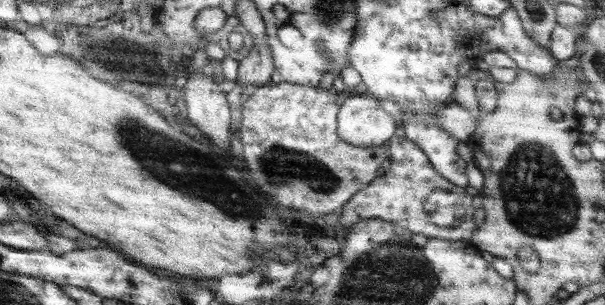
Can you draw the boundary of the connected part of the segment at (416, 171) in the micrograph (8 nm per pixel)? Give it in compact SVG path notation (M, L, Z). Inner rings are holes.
M392 135L385 143L387 155L389 155L390 166L384 171L382 176L376 177L371 183L368 183L363 189L356 191L343 207L341 207L341 215L339 215L339 225L343 227L351 227L353 223L361 221L361 219L383 219L389 223L395 223L395 226L403 227L415 235L423 235L430 239L445 239L445 241L459 241L459 239L467 239L475 225L471 221L471 215L475 209L476 199L470 198L465 188L455 187L449 183L444 177L441 177L428 162L426 155L417 147L417 144L411 143L404 136ZM434 189L442 189L450 191L458 197L461 197L461 205L463 206L463 221L455 228L441 229L431 223L425 221L426 215L423 209L425 198Z

